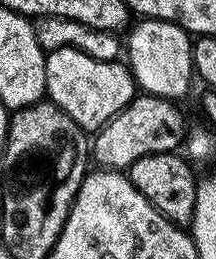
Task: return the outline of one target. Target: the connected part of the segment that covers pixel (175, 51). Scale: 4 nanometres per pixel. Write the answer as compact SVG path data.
M154 18L137 21L129 28L128 39L124 43L128 67L134 75L135 84L149 96L181 101L187 95L191 83L194 83L191 34L171 21Z

